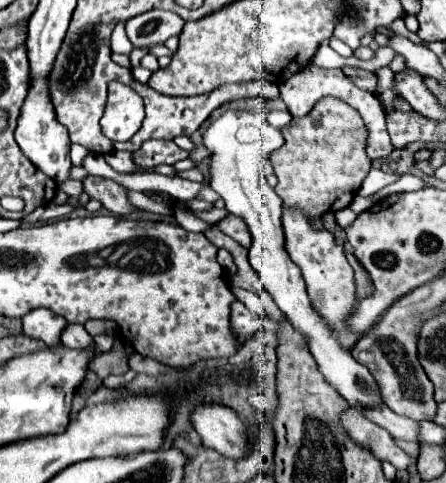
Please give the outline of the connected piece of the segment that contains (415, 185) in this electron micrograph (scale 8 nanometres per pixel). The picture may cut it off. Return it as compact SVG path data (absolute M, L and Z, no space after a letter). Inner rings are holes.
M404 174L398 182L394 182L394 184L386 186L386 188L382 188L382 190L376 194L376 200L384 198L384 196L388 196L388 194L396 194L396 192L412 192L412 190L420 190L420 188L426 188L426 186L428 186L428 184L426 184L422 178L412 176L412 174Z

